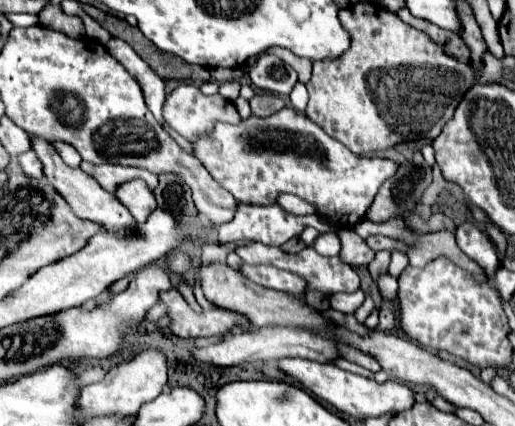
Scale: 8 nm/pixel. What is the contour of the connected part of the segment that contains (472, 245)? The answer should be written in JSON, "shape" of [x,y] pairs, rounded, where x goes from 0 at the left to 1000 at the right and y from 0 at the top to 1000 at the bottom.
{"shape":[[[911,519],[891,523],[883,538],[883,566],[887,566],[887,580],[903,599],[911,599],[918,613],[926,613],[942,631],[950,655],[961,650],[961,636],[969,627],[965,589],[957,585],[946,552],[934,538],[926,538],[926,528],[918,528]]]}

